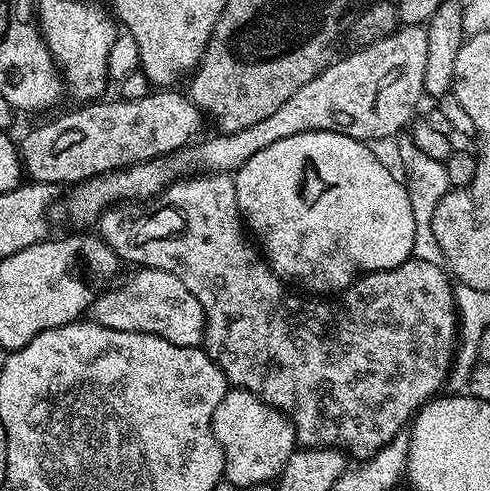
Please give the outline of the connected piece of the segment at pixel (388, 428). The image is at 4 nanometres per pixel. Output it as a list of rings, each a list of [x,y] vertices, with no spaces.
[[[201,174],[193,178],[193,250],[187,250],[187,256],[132,256],[128,263],[142,268],[158,268],[164,272],[175,274],[195,298],[199,298],[199,306],[205,311],[205,338],[203,347],[205,353],[223,370],[225,379],[233,388],[243,388],[258,396],[273,408],[278,408],[294,428],[297,429],[297,443],[302,449],[335,448],[344,449],[350,457],[365,461],[376,454],[381,447],[391,442],[400,432],[406,431],[407,425],[423,405],[428,404],[446,387],[450,368],[453,365],[454,348],[458,341],[457,308],[453,301],[454,285],[451,276],[441,264],[432,264],[410,258],[391,270],[366,272],[353,281],[350,288],[338,292],[332,298],[306,298],[288,292],[281,277],[273,273],[269,261],[251,243],[246,229],[243,227],[243,217],[237,205],[235,180],[229,174]]]

